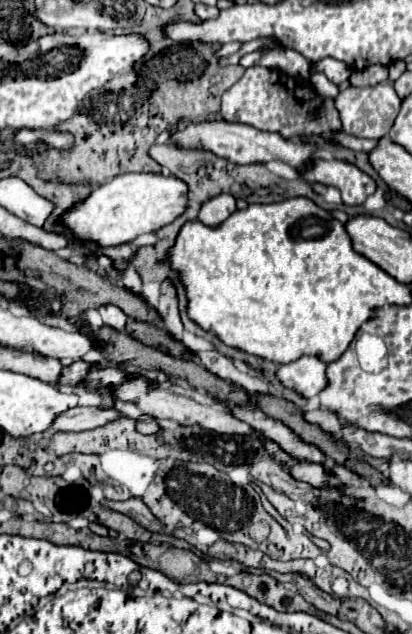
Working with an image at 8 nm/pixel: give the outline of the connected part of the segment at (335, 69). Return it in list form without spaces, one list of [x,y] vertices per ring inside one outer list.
[[[326,57],[322,61],[318,61],[314,67],[312,67],[312,73],[314,71],[322,71],[334,85],[342,85],[348,77],[350,77],[350,69],[346,63],[338,61],[338,59],[332,59],[332,57]]]

